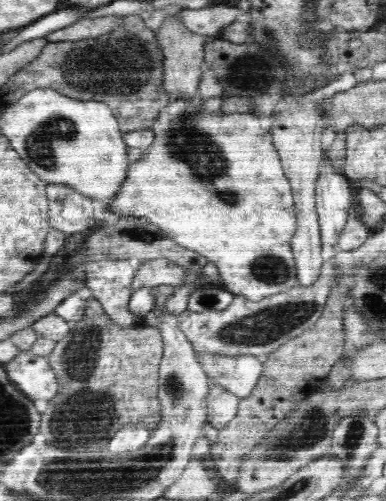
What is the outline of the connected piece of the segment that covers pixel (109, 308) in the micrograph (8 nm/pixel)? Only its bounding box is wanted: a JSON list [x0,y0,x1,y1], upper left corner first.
[85,252,141,326]

